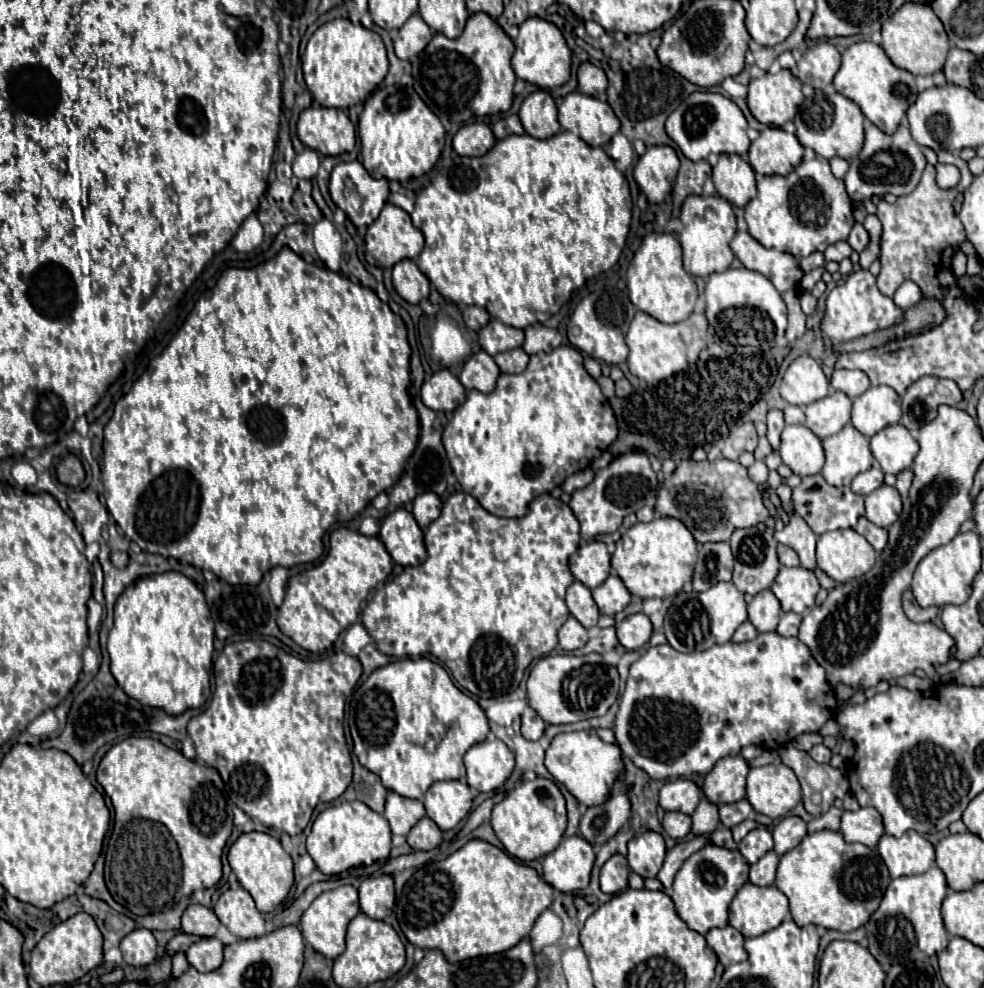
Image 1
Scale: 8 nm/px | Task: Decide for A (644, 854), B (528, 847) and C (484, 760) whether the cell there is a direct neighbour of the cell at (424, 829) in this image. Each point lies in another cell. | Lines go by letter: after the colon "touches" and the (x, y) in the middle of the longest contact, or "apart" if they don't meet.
A: apart
B: apart
C: apart

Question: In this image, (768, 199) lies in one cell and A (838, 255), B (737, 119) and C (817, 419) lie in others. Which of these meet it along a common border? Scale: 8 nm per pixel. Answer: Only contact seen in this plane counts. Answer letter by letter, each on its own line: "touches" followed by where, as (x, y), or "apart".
A: touches (834, 243)
B: apart
C: apart

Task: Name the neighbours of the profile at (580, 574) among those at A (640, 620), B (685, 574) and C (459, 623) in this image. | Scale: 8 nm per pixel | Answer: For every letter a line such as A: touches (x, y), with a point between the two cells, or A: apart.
A: apart
B: touches (610, 560)
C: touches (568, 561)

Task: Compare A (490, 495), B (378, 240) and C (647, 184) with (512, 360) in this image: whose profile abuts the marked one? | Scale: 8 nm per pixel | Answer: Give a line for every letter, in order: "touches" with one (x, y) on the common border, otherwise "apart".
A: touches (517, 373)
B: apart
C: apart

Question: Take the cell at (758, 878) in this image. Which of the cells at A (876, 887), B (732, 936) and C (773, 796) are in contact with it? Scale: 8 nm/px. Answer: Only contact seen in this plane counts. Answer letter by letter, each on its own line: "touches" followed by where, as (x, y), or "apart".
A: touches (776, 870)
B: apart
C: apart

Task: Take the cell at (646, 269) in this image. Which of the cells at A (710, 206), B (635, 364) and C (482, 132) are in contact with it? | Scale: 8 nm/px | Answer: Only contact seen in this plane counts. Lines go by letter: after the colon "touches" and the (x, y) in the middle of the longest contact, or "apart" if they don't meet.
A: touches (682, 259)
B: touches (662, 321)
C: apart

